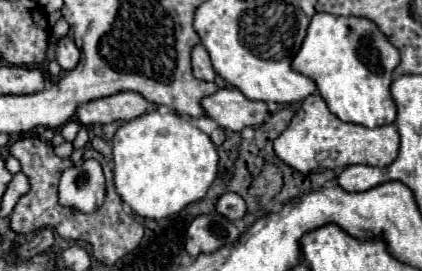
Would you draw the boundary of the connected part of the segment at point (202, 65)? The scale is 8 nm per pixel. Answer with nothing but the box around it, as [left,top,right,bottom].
[192,44,216,82]

